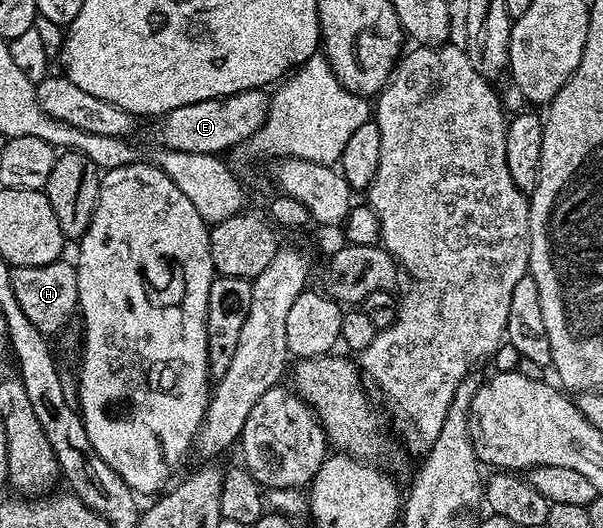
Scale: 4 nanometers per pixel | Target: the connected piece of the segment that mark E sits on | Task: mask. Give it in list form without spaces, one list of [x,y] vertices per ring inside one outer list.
[[[249,89],[240,91],[236,95],[217,97],[216,99],[204,99],[204,103],[188,103],[188,107],[176,107],[176,111],[165,114],[157,122],[158,142],[163,149],[172,151],[200,151],[201,153],[225,154],[225,149],[234,149],[238,144],[249,142],[257,129],[262,126],[268,115],[270,97],[266,89]]]

